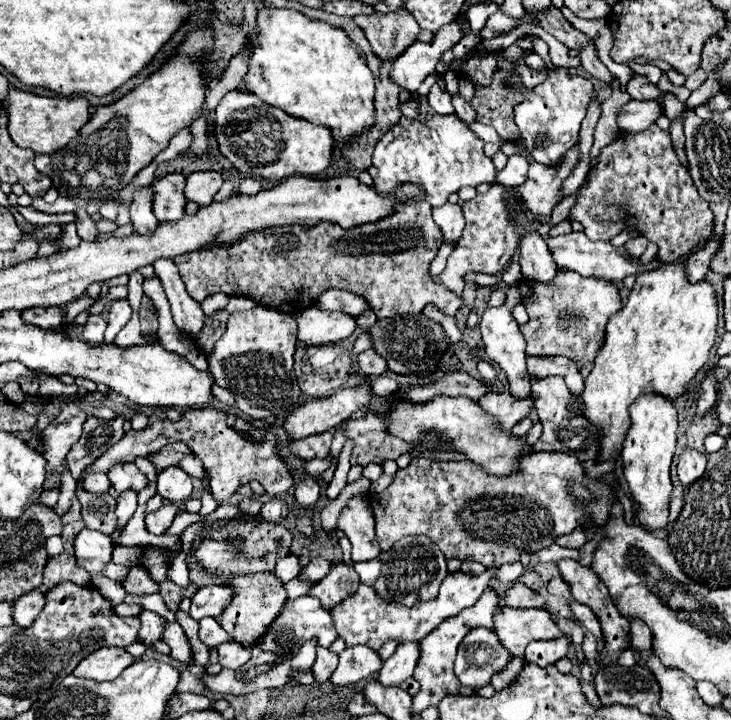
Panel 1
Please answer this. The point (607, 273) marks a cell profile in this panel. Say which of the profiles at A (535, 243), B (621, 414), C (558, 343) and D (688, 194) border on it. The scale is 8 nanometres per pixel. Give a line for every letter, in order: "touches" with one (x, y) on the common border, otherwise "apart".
A: touches (552, 256)
B: touches (648, 270)
C: touches (588, 276)
D: touches (594, 240)

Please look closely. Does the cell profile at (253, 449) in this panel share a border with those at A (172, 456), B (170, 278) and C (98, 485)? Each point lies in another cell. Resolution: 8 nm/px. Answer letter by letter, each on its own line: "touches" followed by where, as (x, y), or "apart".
A: touches (170, 444)
B: apart
C: touches (97, 471)

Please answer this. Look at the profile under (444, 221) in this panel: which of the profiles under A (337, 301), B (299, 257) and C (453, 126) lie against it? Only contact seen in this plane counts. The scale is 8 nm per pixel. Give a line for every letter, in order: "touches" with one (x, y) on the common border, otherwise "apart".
A: apart
B: touches (437, 226)
C: touches (439, 206)

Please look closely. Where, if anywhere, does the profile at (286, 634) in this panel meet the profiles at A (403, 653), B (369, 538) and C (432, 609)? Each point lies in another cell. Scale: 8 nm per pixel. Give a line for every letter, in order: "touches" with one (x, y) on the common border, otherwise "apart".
A: apart
B: apart
C: touches (334, 623)

